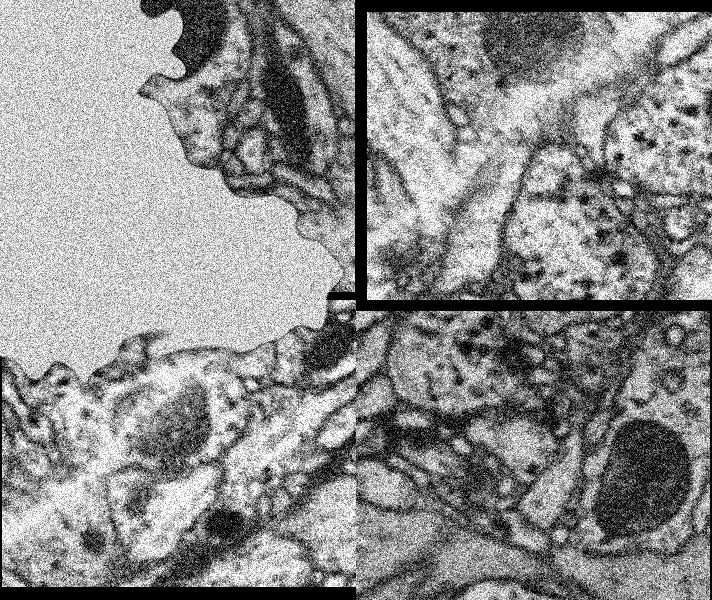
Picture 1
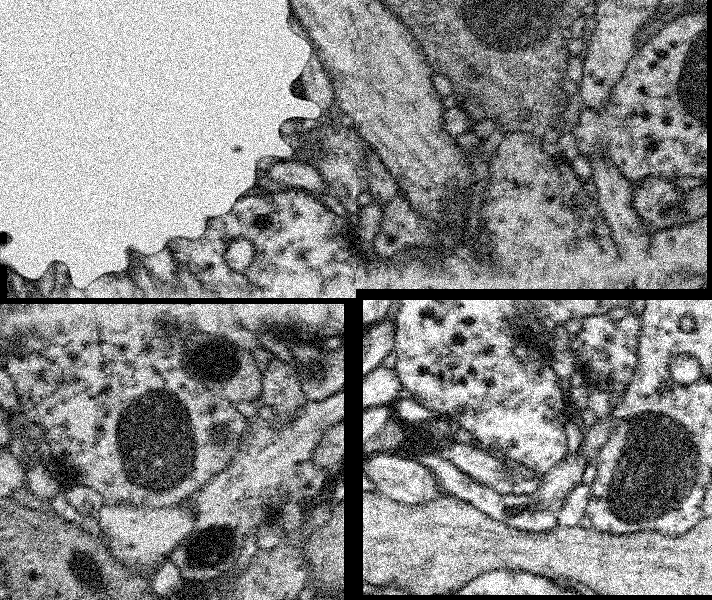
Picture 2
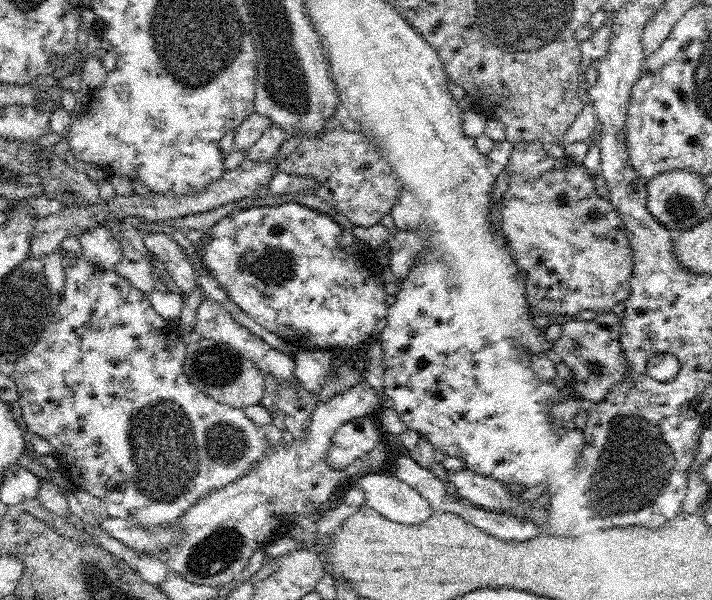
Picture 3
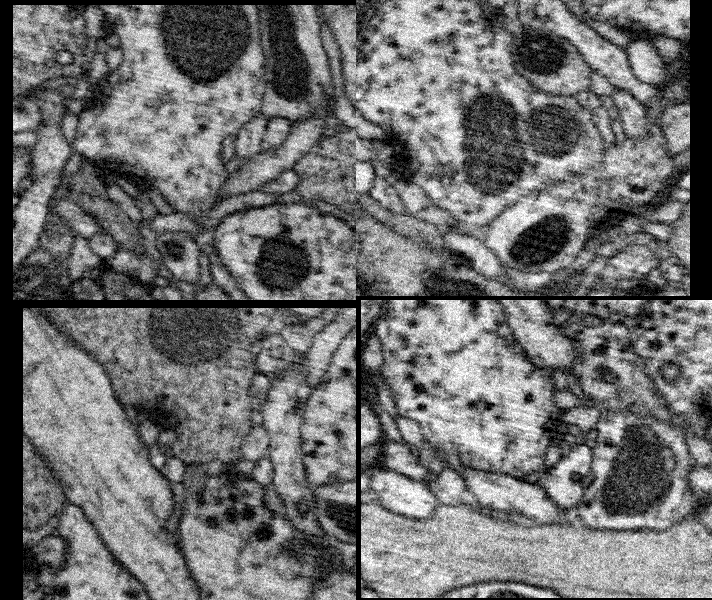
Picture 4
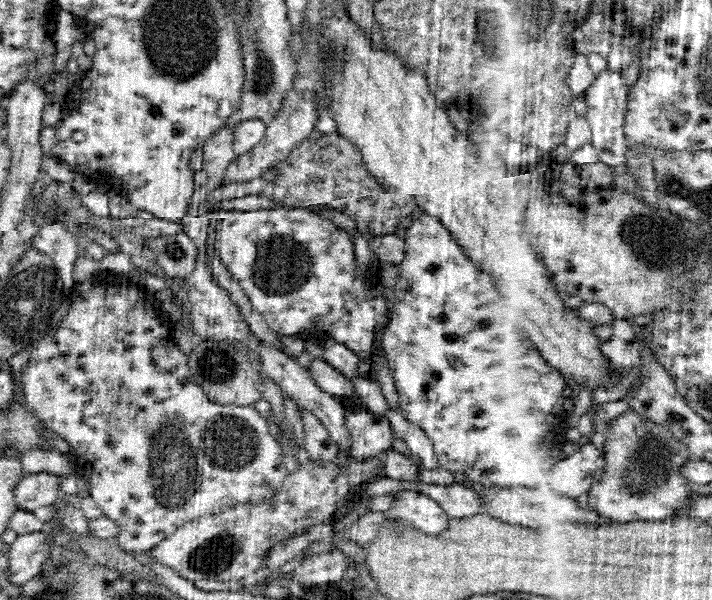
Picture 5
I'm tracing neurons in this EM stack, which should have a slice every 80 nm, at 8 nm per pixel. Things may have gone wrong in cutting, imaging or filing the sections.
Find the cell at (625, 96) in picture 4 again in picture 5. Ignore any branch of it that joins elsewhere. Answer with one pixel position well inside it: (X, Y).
(318, 442)

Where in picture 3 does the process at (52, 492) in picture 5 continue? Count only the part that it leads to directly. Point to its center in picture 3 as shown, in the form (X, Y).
(17, 483)

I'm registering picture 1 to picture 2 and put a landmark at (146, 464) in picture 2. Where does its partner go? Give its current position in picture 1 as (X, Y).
(156, 439)

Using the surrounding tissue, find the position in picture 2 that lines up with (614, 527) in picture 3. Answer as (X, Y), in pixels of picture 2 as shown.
(637, 527)

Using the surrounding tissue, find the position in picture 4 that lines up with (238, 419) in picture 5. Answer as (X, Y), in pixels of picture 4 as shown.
(559, 108)

